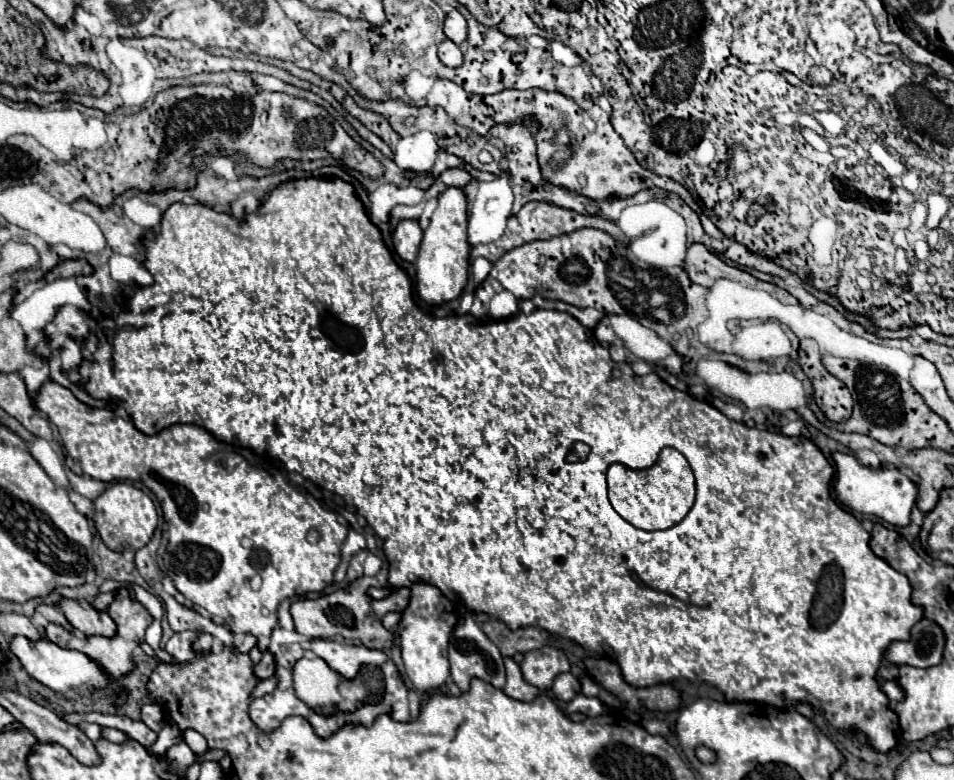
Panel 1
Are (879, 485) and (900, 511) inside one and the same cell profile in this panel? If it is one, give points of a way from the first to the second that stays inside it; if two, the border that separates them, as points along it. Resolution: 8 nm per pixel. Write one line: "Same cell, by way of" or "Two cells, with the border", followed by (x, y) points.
Same cell, by way of (890, 497)

